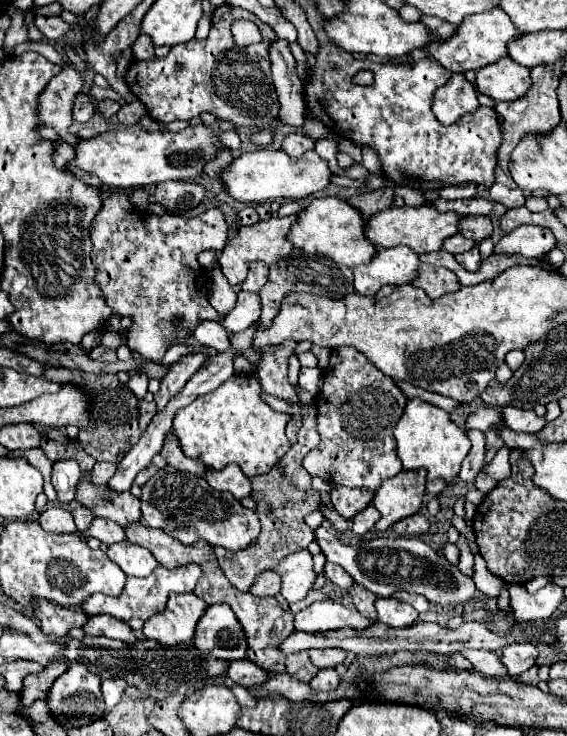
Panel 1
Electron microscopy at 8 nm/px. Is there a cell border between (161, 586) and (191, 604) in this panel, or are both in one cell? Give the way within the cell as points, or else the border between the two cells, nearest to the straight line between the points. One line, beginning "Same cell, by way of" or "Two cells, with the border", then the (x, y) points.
Two cells, with the border (145, 621), (148, 621), (152, 616), (161, 614), (165, 610), (167, 601), (169, 600), (169, 597), (172, 594), (193, 592)

